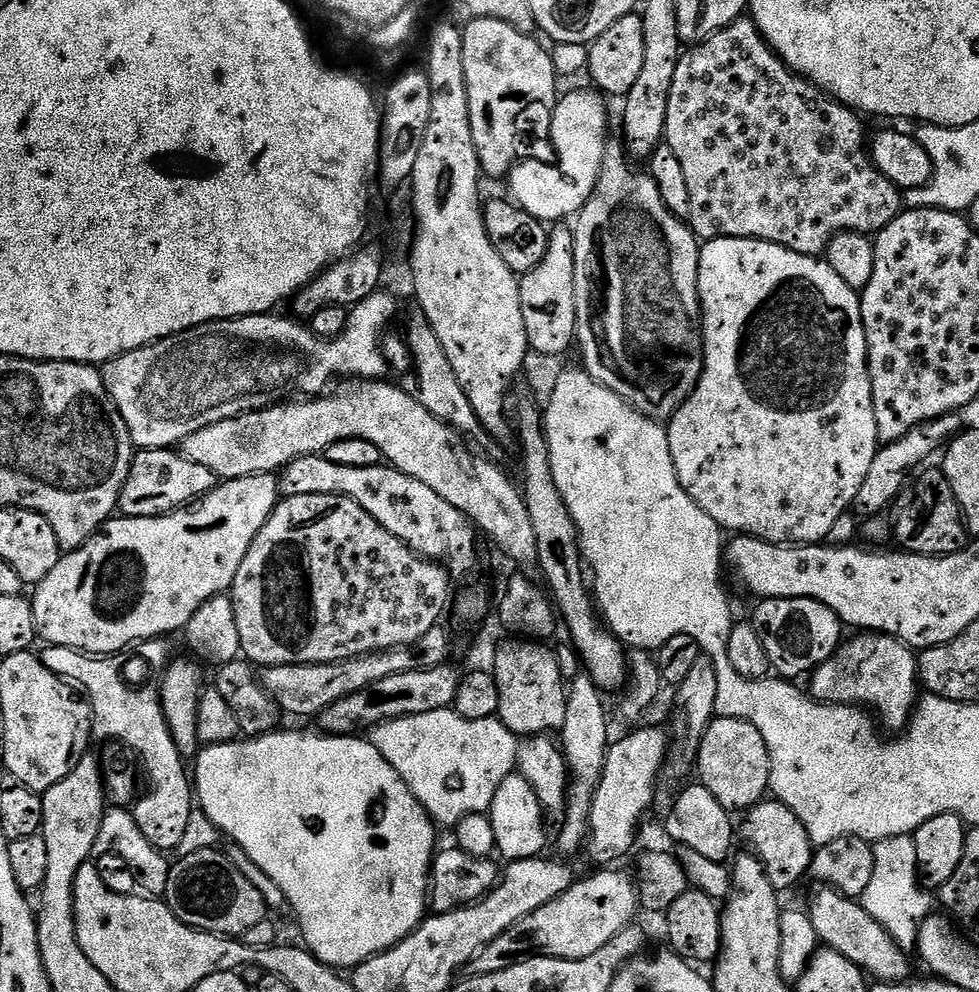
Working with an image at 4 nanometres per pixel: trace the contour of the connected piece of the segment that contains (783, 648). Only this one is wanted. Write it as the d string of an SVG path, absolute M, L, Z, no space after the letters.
M802 598L760 600L757 605L750 623L756 631L758 642L762 644L762 650L766 650L768 667L773 673L784 678L807 677L835 656L842 643L842 625L840 619L826 606L816 600Z

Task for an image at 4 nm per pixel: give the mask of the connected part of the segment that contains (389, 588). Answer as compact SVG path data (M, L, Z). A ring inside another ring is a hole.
M302 494L301 496L286 496L277 503L270 518L258 530L250 550L246 550L246 558L242 558L242 566L238 566L238 574L230 589L230 597L234 618L237 620L240 651L243 659L261 669L282 668L292 664L340 664L343 660L353 660L359 656L371 656L373 652L388 652L392 648L404 648L408 644L418 642L422 634L441 623L440 615L444 607L449 607L448 584L450 577L441 565L416 555L398 538L391 536L386 529L378 526L358 502L345 496L334 494Z

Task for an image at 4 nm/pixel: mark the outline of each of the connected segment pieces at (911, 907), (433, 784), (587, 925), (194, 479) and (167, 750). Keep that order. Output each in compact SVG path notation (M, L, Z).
M895 836L875 841L874 874L870 877L870 886L866 886L862 903L866 914L888 932L888 937L903 950L915 949L920 935L920 926L928 919L927 891L918 883L916 855L911 836Z
M452 708L430 710L430 714L414 714L377 724L371 729L370 743L394 770L398 770L398 778L406 782L414 798L418 798L420 805L428 811L428 817L440 826L454 826L470 814L487 813L502 780L518 768L518 738L515 734L497 718L467 720Z
M596 870L585 880L577 879L567 892L546 902L534 914L522 918L510 930L498 934L477 954L470 965L473 976L498 974L510 966L527 960L530 956L553 956L556 960L581 960L590 958L610 938L629 927L638 913L638 888L624 872Z
M145 448L137 451L132 457L132 465L128 471L126 482L120 491L118 512L120 516L130 518L150 518L151 516L166 516L206 495L211 488L215 488L218 478L206 466L198 466L198 462L190 462L179 451L170 448Z
M161 638L159 640L146 640L143 644L137 644L131 650L125 650L122 652L117 652L115 656L102 656L99 658L93 658L83 652L75 652L72 648L54 648L51 646L45 647L42 652L42 659L44 664L50 671L59 676L63 676L65 680L69 682L75 682L83 691L86 693L86 699L89 704L92 705L92 726L97 737L101 736L104 740L121 740L128 748L133 748L134 751L140 755L140 760L144 763L144 772L148 775L148 793L137 802L136 808L134 807L134 815L138 826L142 830L142 834L148 836L148 840L154 847L160 849L161 852L168 854L176 849L182 836L186 831L186 826L189 825L190 816L194 811L194 784L190 779L190 772L184 769L182 764L183 757L180 755L179 749L176 748L172 735L170 734L166 722L164 721L164 715L160 710L160 682L164 675L165 668L168 667L170 663L170 655L168 656L168 643L167 639Z

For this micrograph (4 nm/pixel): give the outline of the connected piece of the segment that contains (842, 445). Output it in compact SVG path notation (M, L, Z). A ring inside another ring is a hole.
M725 236L720 240L707 241L700 249L700 261L698 262L698 280L696 282L696 293L699 296L699 319L702 321L702 347L704 350L704 369L700 374L700 380L696 383L696 389L684 400L684 405L674 413L667 421L666 431L668 433L668 445L670 446L670 458L674 462L674 470L678 482L684 493L710 516L725 533L752 536L755 540L764 541L767 544L779 546L816 546L826 541L827 535L838 522L855 505L856 495L862 487L866 473L870 470L870 462L874 462L878 451L876 438L876 423L874 422L874 410L872 409L872 387L868 381L868 347L862 318L860 317L860 298L857 291L841 283L834 274L831 266L823 259L814 256L802 256L797 252L791 252L780 244L770 244L765 240L734 240Z

